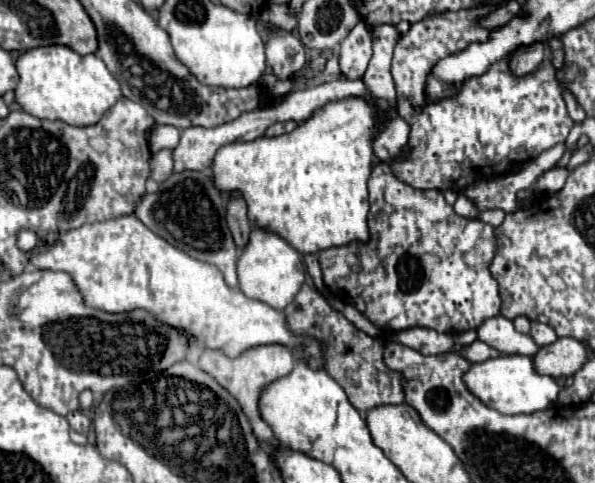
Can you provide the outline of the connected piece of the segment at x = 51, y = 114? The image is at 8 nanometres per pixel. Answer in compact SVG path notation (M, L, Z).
M62 44L32 48L20 54L16 68L20 72L16 102L24 112L36 118L62 120L70 126L92 126L122 96L118 80L110 74L106 64L98 56L82 56Z

